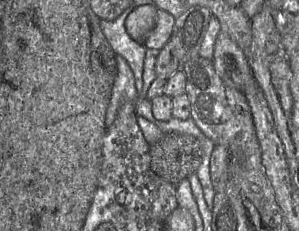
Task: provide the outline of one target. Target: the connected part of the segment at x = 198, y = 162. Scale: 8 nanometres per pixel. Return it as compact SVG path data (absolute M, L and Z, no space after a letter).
M162 132L162 137L156 143L149 144L149 152L151 170L174 186L196 173L203 189L205 201L208 207L212 208L215 190L212 186L209 169L211 154L205 154L203 161L203 150L196 137L177 132Z

